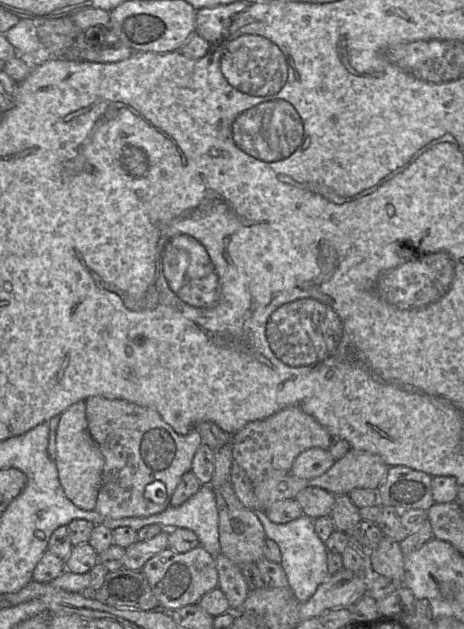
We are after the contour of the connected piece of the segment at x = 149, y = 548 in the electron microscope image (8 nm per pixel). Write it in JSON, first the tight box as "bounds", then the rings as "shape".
{"bounds":[122,529,171,570],"shape":[[[164,529],[149,540],[136,541],[126,547],[122,558],[123,568],[141,570],[150,558],[167,549],[170,530],[171,529]]]}

